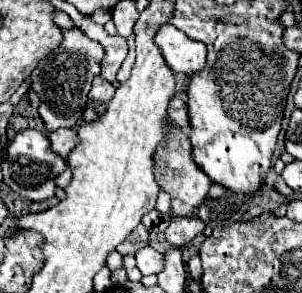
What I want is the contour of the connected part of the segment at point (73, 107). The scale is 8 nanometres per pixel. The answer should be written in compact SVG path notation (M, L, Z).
M77 28L63 30L63 40L57 50L51 50L31 72L31 90L39 96L39 116L45 122L45 130L53 132L57 128L73 128L83 116L87 94L91 90L93 78L101 72L103 46L89 40Z

